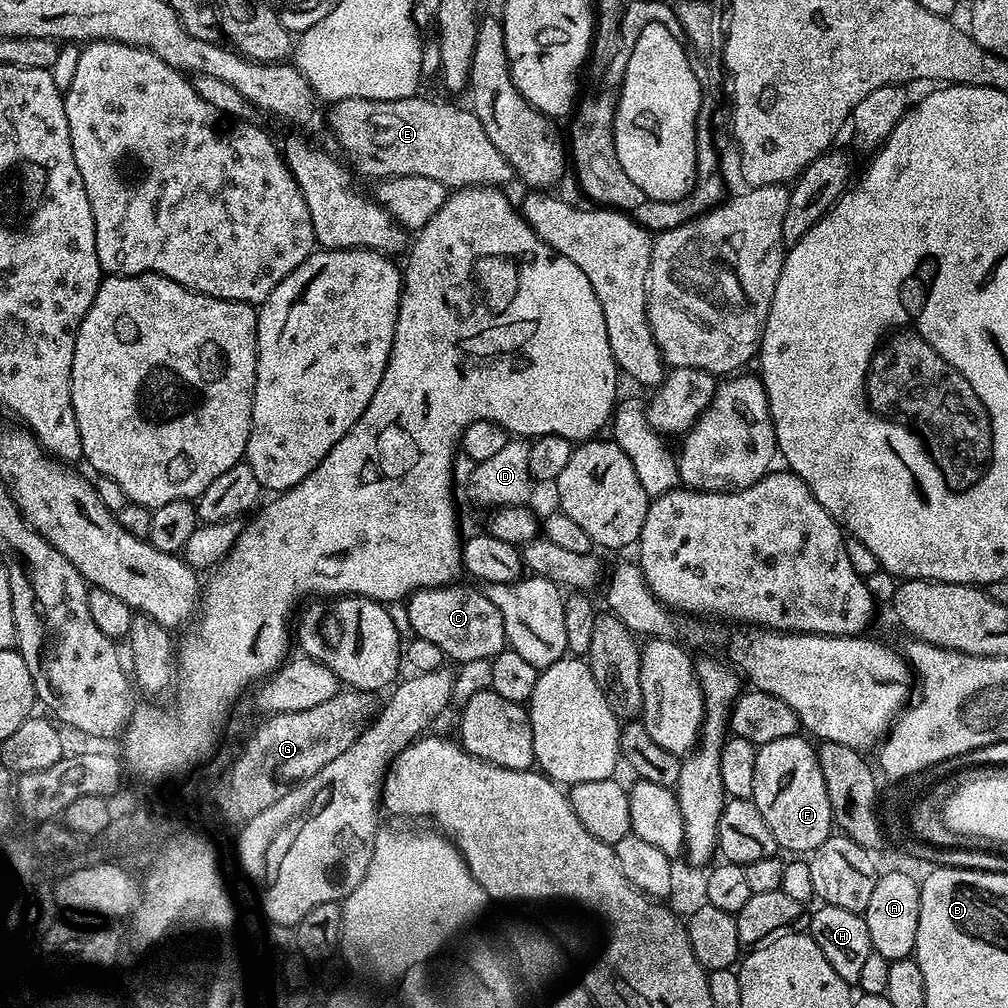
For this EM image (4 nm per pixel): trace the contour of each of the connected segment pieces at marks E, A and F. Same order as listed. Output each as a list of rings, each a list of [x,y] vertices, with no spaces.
[[[417,94],[401,100],[346,98],[335,101],[327,109],[327,127],[332,127],[340,143],[339,151],[357,173],[365,172],[375,178],[434,178],[450,190],[504,186],[508,179],[513,179],[510,162],[490,142],[486,130],[482,130],[482,122],[478,122],[472,111],[456,104],[423,100],[422,96]]]
[[[881,871],[870,893],[870,903],[863,912],[866,930],[870,930],[872,950],[882,954],[889,962],[907,960],[915,953],[918,938],[918,906],[920,905],[920,880],[908,872]]]
[[[797,734],[766,742],[756,750],[751,800],[758,806],[762,818],[766,818],[777,845],[783,851],[785,848],[792,852],[788,854],[811,854],[834,832],[830,794],[826,794],[826,778],[822,778],[816,749],[811,739]]]

